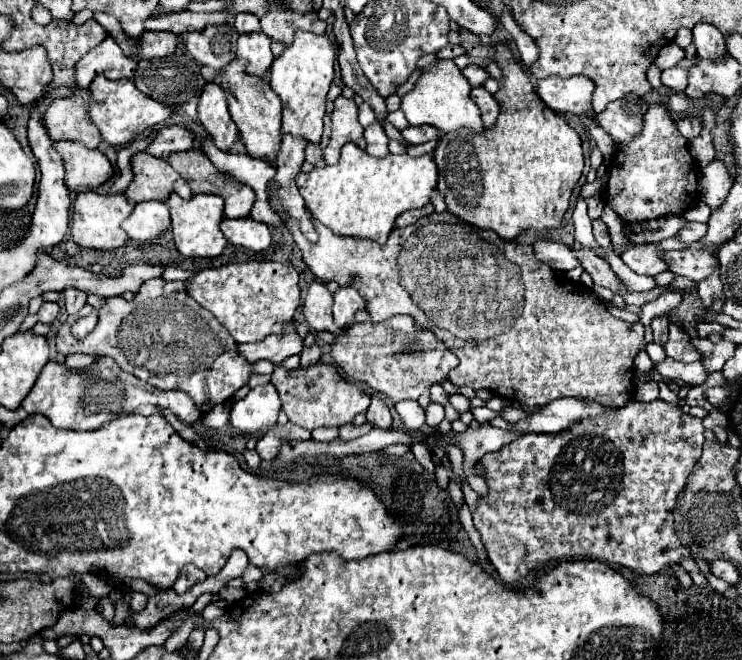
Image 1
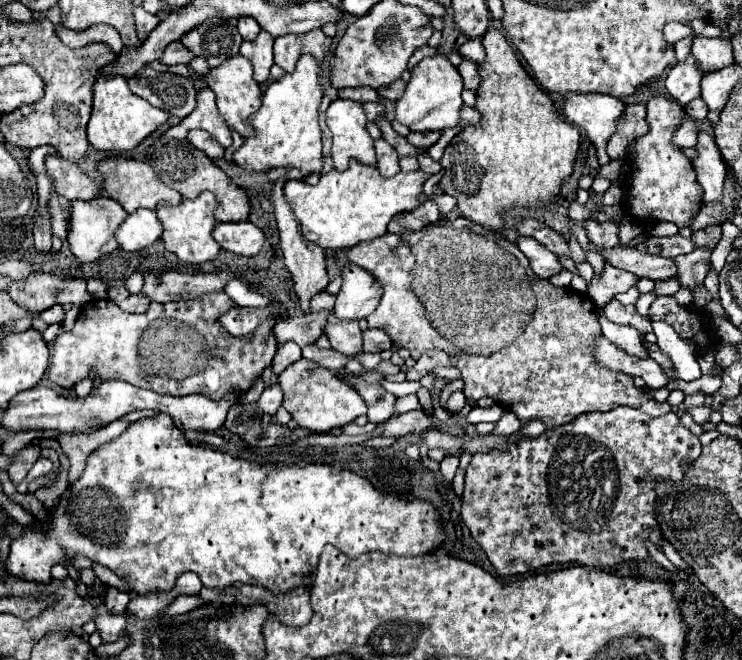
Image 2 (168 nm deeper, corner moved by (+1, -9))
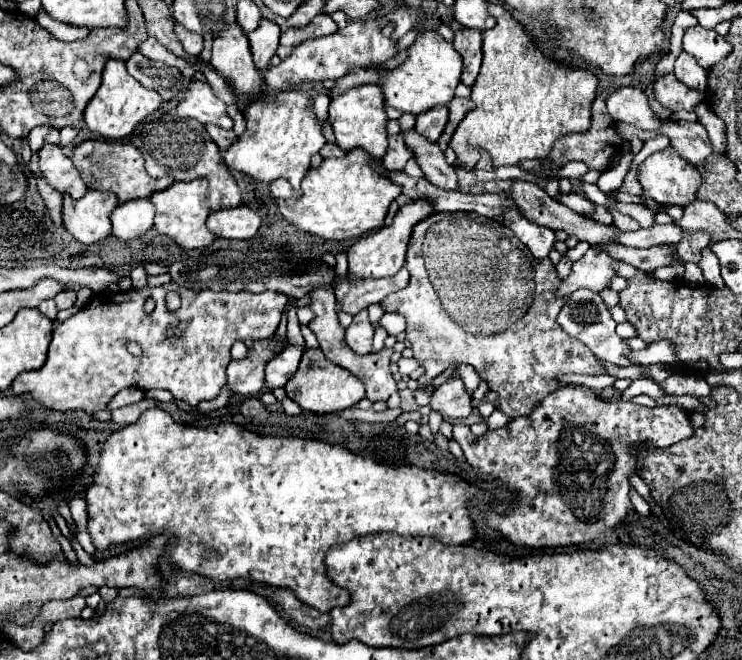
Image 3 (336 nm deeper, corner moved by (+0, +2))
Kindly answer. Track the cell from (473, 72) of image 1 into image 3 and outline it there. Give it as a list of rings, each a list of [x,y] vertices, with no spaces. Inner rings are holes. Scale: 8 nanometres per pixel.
[[[459,29],[455,31],[453,39],[455,51],[463,57],[463,73],[461,73],[461,83],[471,87],[479,75],[481,67],[481,29]]]

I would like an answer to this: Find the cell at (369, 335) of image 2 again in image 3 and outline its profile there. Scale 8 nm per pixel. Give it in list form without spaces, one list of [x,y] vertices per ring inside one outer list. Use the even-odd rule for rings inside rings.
[[[385,313],[383,319],[379,321],[381,327],[385,327],[385,331],[389,335],[399,335],[403,329],[405,329],[405,319],[399,315],[399,313]]]

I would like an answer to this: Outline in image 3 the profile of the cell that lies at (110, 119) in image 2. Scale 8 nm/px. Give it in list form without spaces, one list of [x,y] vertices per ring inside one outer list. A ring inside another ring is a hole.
[[[109,61],[103,69],[101,87],[97,89],[97,93],[83,111],[83,121],[91,131],[107,139],[123,139],[135,129],[137,123],[141,123],[147,115],[155,113],[161,107],[161,103],[163,103],[161,95],[157,95],[153,89],[147,89],[137,79],[133,79],[127,73],[123,61]]]

